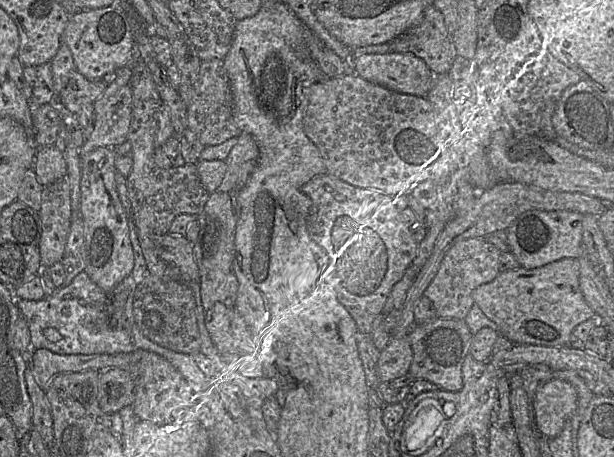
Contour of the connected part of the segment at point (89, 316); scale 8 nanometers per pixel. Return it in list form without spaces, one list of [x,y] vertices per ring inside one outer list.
[[[117,171],[115,179],[120,201],[129,219],[130,241],[135,258],[134,269],[111,293],[104,291],[86,272],[83,272],[77,275],[69,286],[62,287],[52,295],[47,295],[43,300],[18,300],[18,308],[28,324],[31,348],[33,350],[47,349],[59,355],[153,353],[170,362],[187,381],[203,392],[203,378],[196,372],[196,359],[170,351],[151,341],[144,335],[136,321],[134,296],[137,287],[144,281],[148,269],[133,222],[126,178]]]

